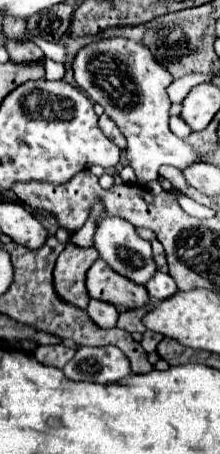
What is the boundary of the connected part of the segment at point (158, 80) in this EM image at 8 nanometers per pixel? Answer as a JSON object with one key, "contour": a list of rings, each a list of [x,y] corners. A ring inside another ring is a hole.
{"contour":[[[106,38],[80,48],[72,62],[74,82],[84,90],[92,102],[104,106],[104,112],[124,134],[128,148],[126,156],[130,166],[136,170],[140,184],[148,184],[158,178],[158,168],[168,164],[184,170],[200,162],[196,152],[186,140],[174,136],[168,128],[170,98],[166,88],[172,84],[172,76],[160,66],[154,54],[138,40],[128,38]]]}

